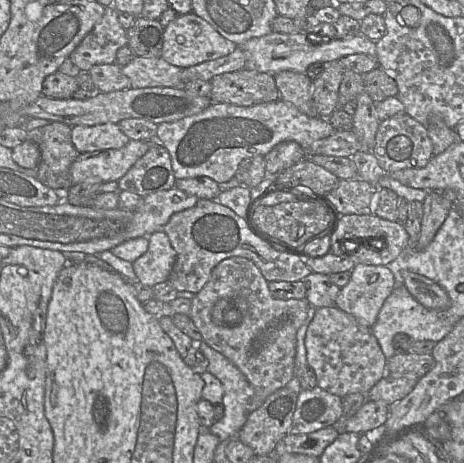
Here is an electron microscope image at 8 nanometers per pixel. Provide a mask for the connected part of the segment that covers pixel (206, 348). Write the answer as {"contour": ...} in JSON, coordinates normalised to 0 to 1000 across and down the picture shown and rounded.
{"contour":[[[438,734],[420,743],[450,782],[446,801],[472,819],[483,840],[483,898],[448,931],[466,940],[474,952],[500,948],[532,909],[547,840],[528,810],[483,767]]]}

